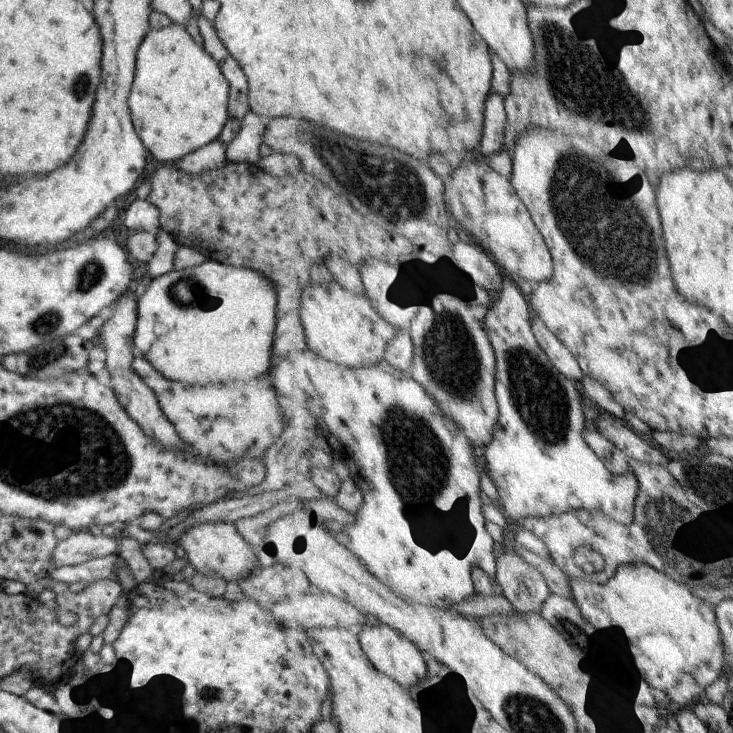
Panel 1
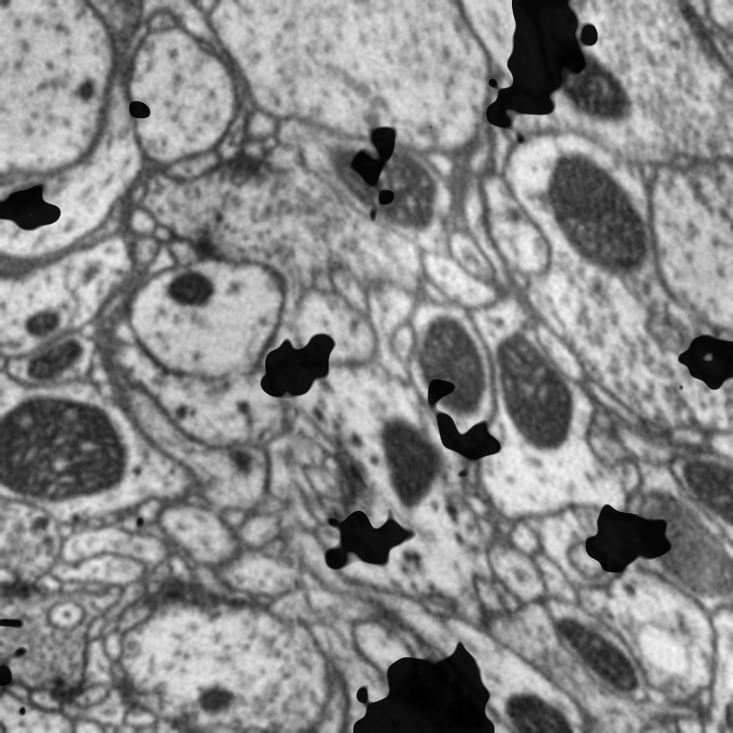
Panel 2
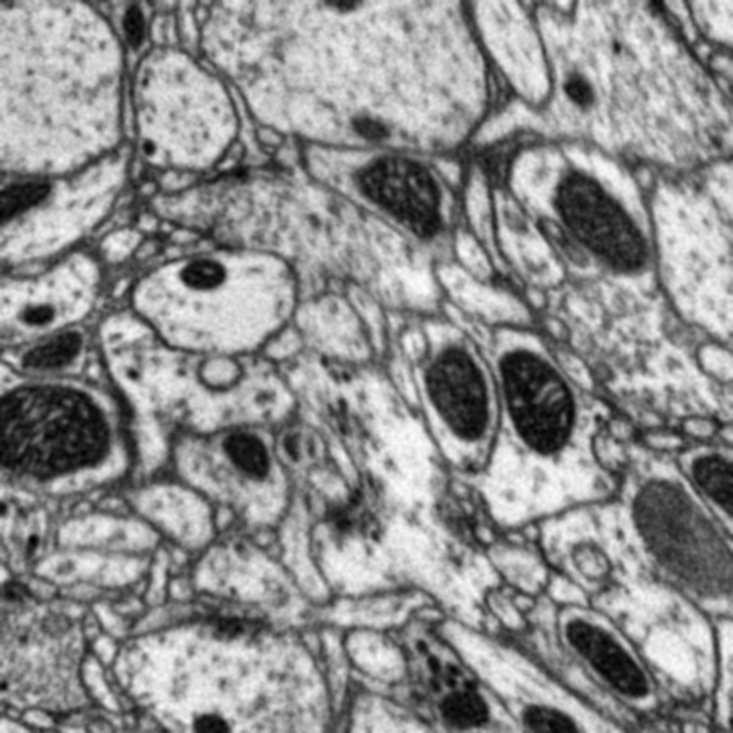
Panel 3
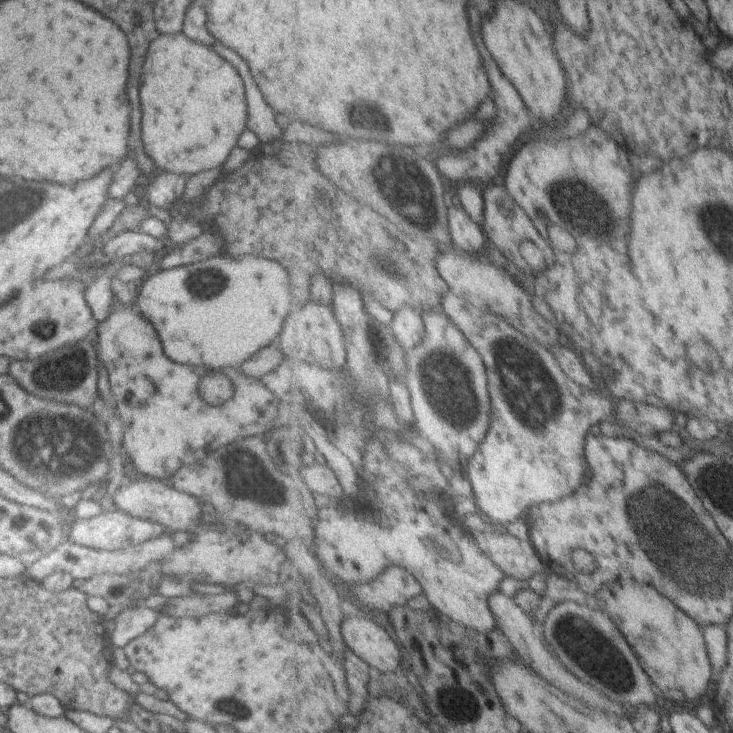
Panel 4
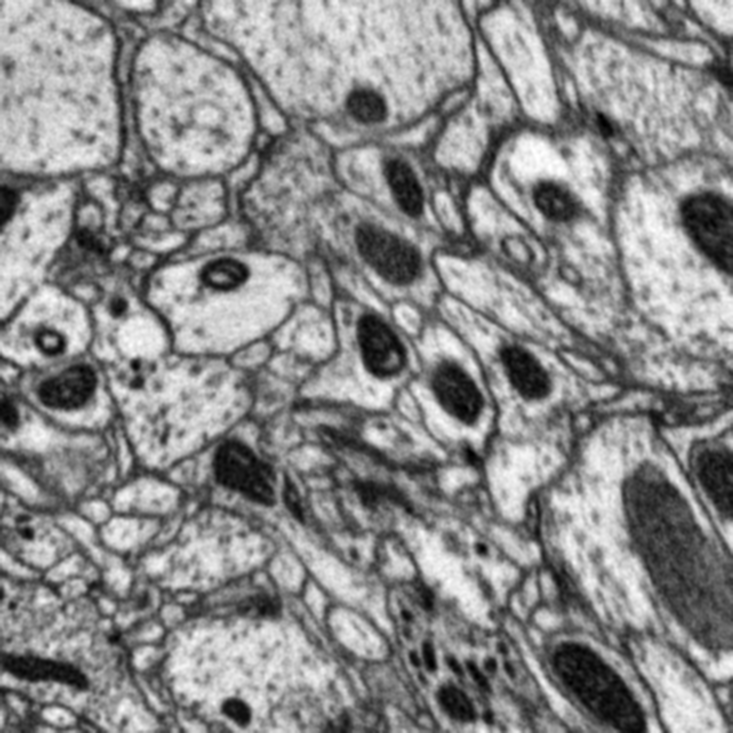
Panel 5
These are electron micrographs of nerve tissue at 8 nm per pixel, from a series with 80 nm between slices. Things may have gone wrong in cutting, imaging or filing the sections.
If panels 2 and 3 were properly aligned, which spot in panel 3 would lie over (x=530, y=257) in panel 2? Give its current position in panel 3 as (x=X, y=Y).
(x=541, y=272)

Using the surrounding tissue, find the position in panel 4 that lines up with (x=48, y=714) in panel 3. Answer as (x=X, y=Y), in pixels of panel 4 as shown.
(x=57, y=698)

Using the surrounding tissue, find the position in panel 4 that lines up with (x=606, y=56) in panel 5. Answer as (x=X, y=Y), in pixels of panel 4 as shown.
(x=618, y=61)

